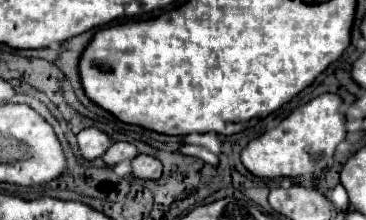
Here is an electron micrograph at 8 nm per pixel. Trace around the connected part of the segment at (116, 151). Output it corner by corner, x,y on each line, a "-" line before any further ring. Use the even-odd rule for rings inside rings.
114,143
102,157
102,161
108,165
108,167
114,167
116,163
120,161
126,161
126,159
132,159
134,155
138,155
138,149
132,145
132,143

